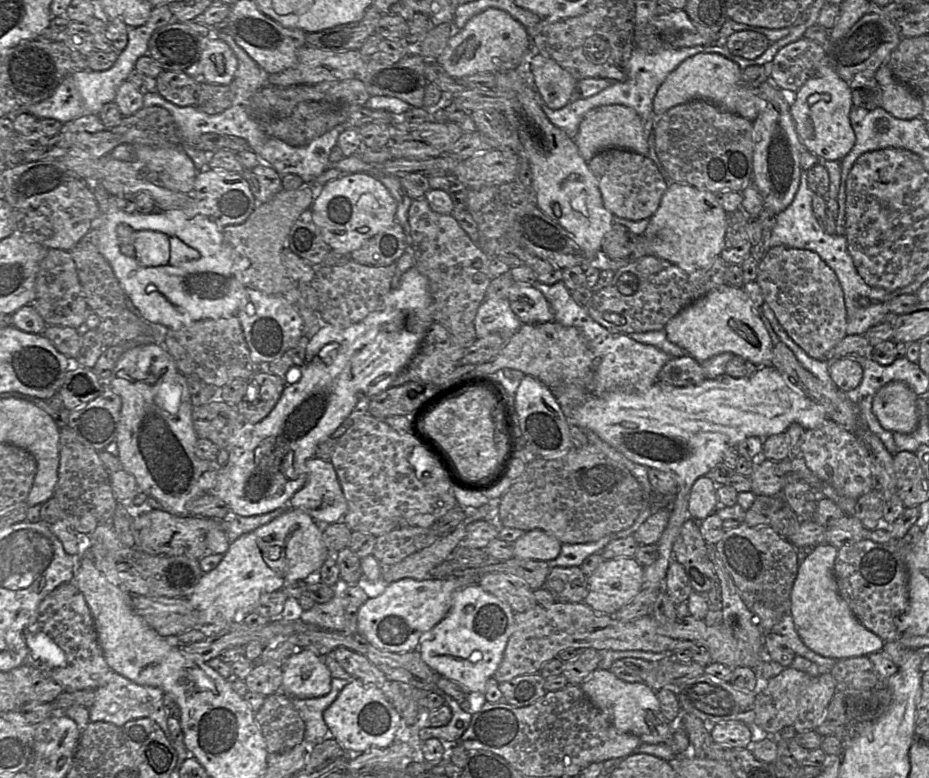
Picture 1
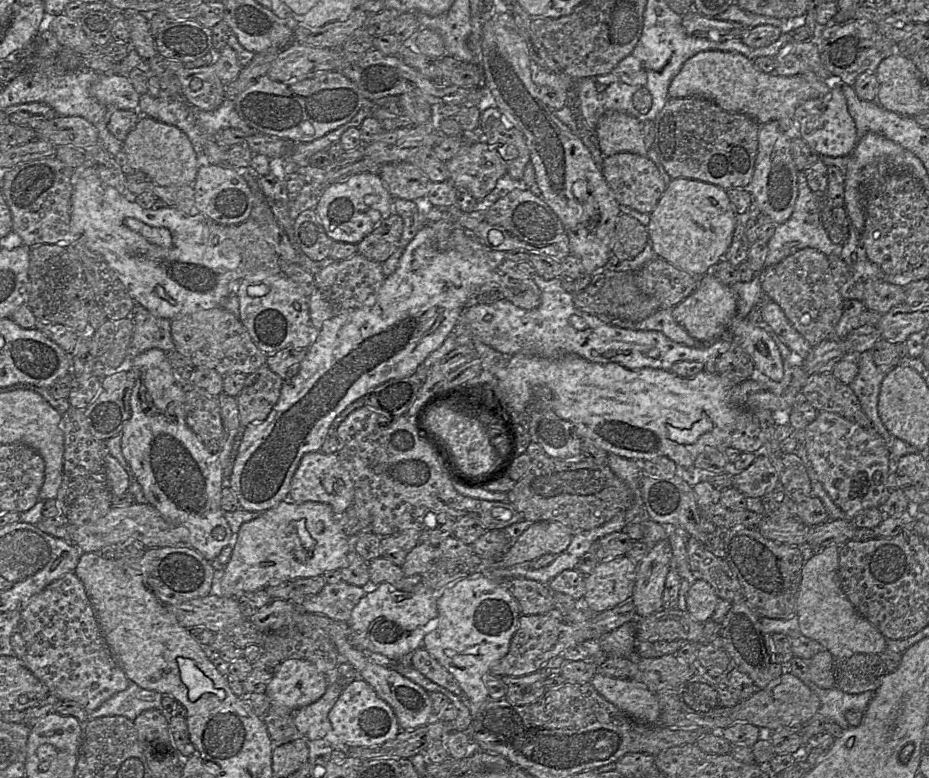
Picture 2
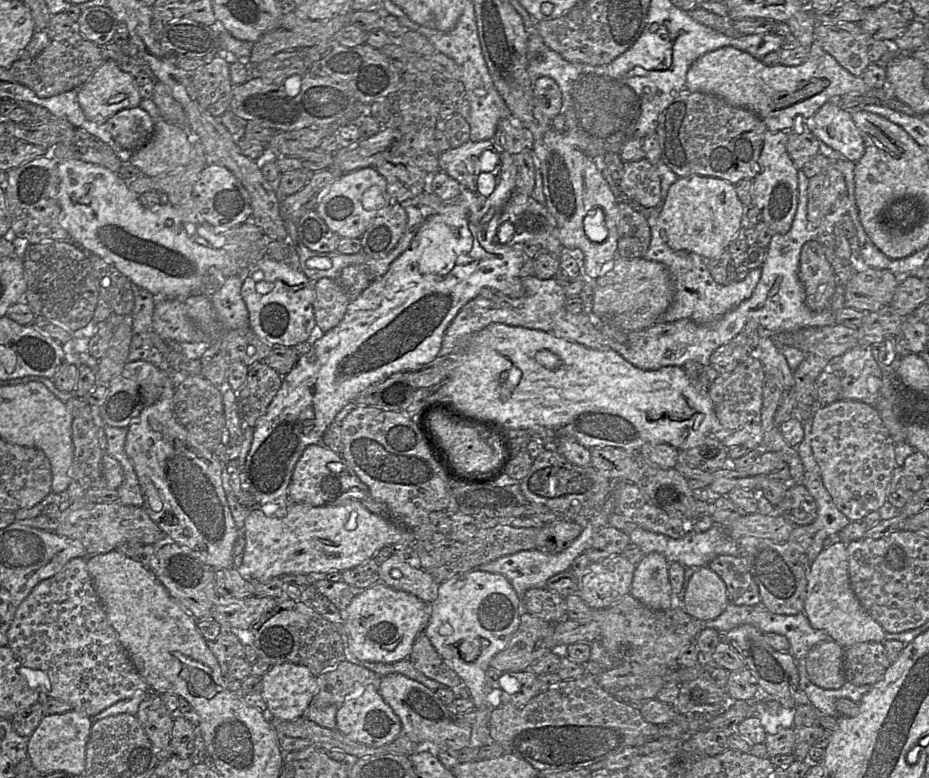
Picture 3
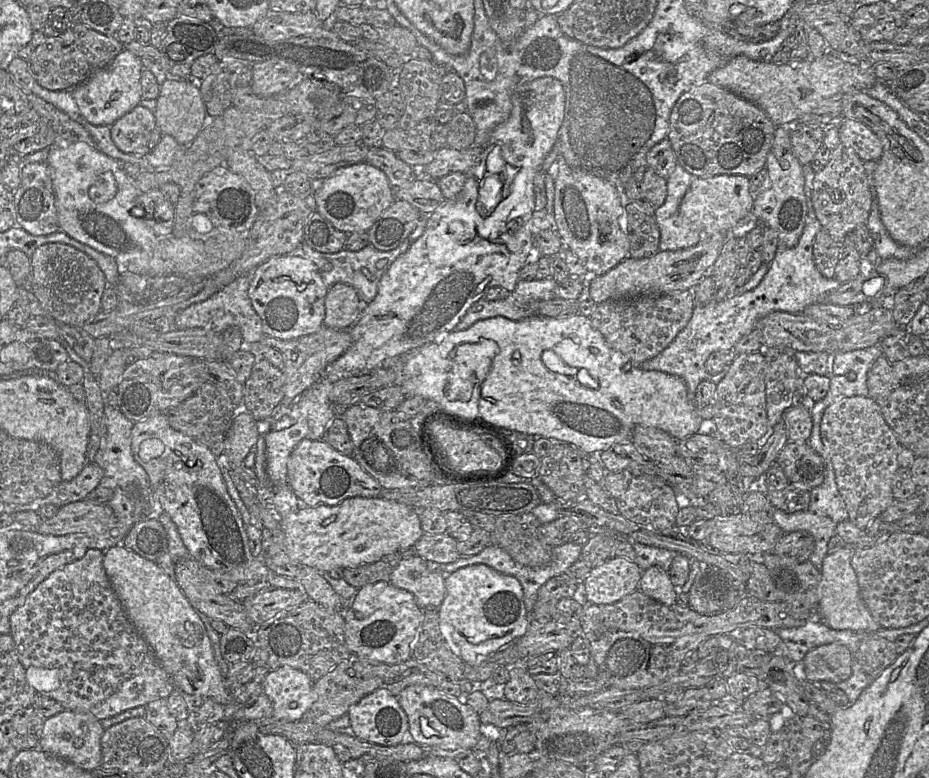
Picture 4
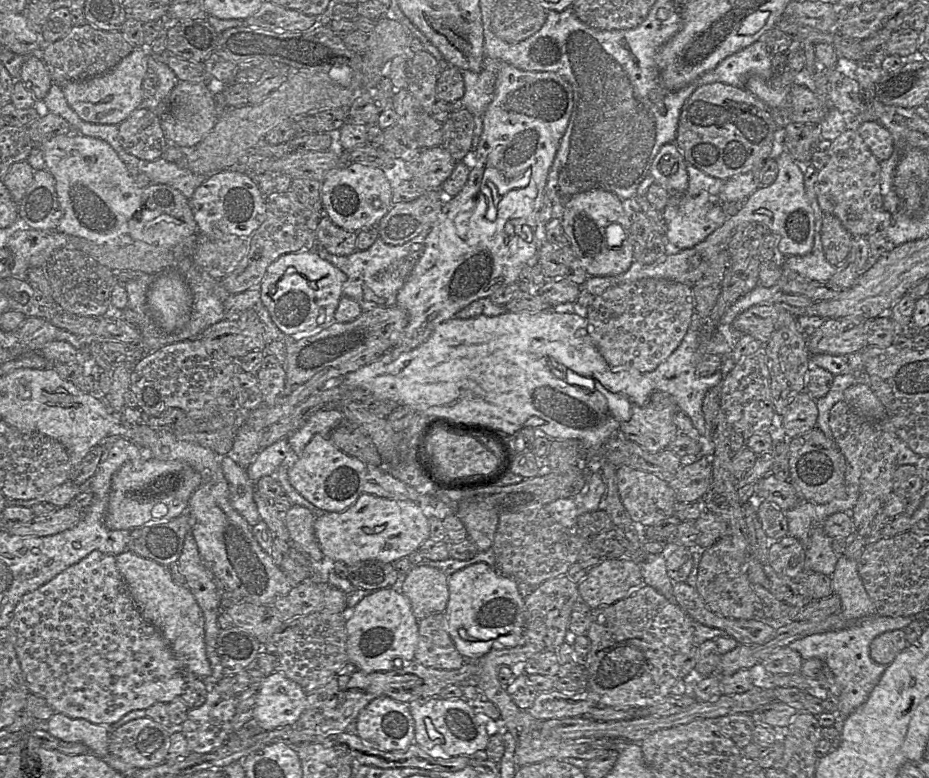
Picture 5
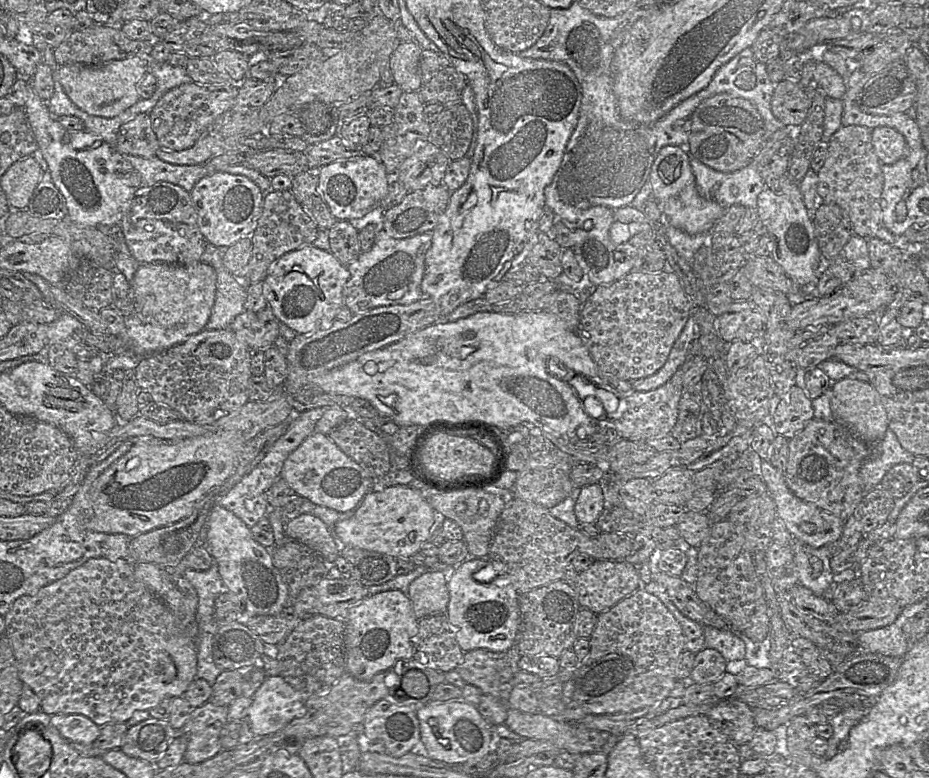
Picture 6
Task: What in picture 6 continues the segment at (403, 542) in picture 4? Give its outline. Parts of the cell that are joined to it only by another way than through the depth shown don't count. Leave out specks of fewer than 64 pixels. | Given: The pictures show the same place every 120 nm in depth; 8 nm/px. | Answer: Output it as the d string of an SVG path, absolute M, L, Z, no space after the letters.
M394 485L370 490L353 515L338 521L332 532L343 545L383 553L394 558L410 558L428 541L436 521L438 515L420 491L404 485Z

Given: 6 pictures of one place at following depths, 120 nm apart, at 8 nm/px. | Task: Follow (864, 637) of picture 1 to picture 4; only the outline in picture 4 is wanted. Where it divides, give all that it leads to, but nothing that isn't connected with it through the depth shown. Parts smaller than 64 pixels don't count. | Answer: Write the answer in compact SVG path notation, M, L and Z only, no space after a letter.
M845 544L839 550L828 553L820 569L821 580L818 586L818 604L821 620L836 630L853 630L873 633L881 628L865 606L852 566L853 546Z

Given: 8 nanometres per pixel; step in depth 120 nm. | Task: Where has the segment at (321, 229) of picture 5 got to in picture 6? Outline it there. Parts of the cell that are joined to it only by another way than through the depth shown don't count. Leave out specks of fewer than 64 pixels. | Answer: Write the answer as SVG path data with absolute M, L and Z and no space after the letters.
M338 220L328 229L329 251L343 265L347 266L362 253L358 234L351 222L345 220Z

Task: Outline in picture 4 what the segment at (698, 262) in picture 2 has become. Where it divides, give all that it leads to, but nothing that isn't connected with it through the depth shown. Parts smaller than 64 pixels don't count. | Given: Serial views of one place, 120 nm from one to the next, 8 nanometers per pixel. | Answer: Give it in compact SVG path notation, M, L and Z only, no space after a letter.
M742 175L695 178L681 201L680 212L697 227L701 241L709 240L718 232L731 231L752 211L754 198L749 188L749 177Z

